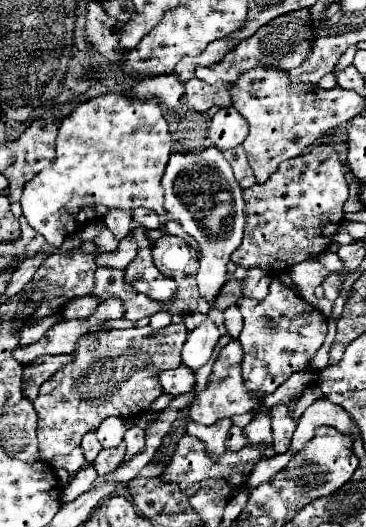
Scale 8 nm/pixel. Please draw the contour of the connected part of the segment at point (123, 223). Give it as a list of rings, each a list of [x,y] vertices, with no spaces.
[[[111,208],[111,210],[103,216],[107,228],[113,232],[113,236],[115,236],[117,240],[125,238],[125,236],[131,232],[131,228],[133,228],[133,224],[131,224],[131,222],[133,222],[131,212],[133,212],[133,210],[115,210],[115,208]]]

